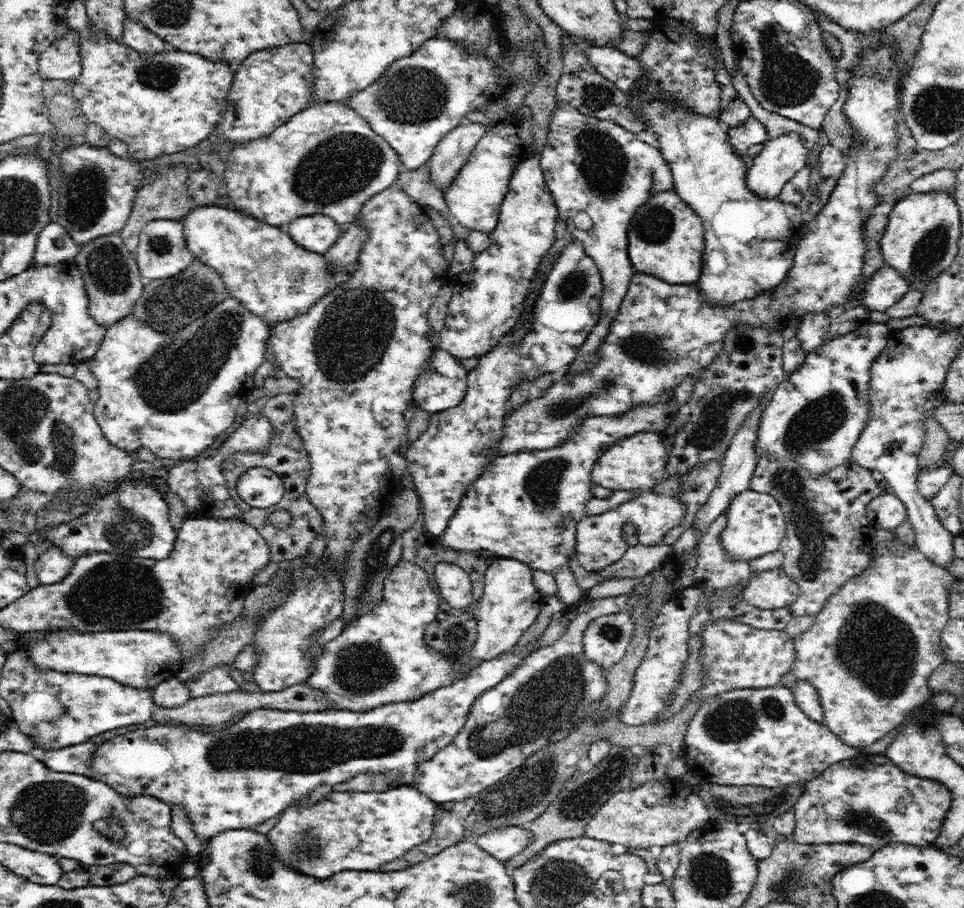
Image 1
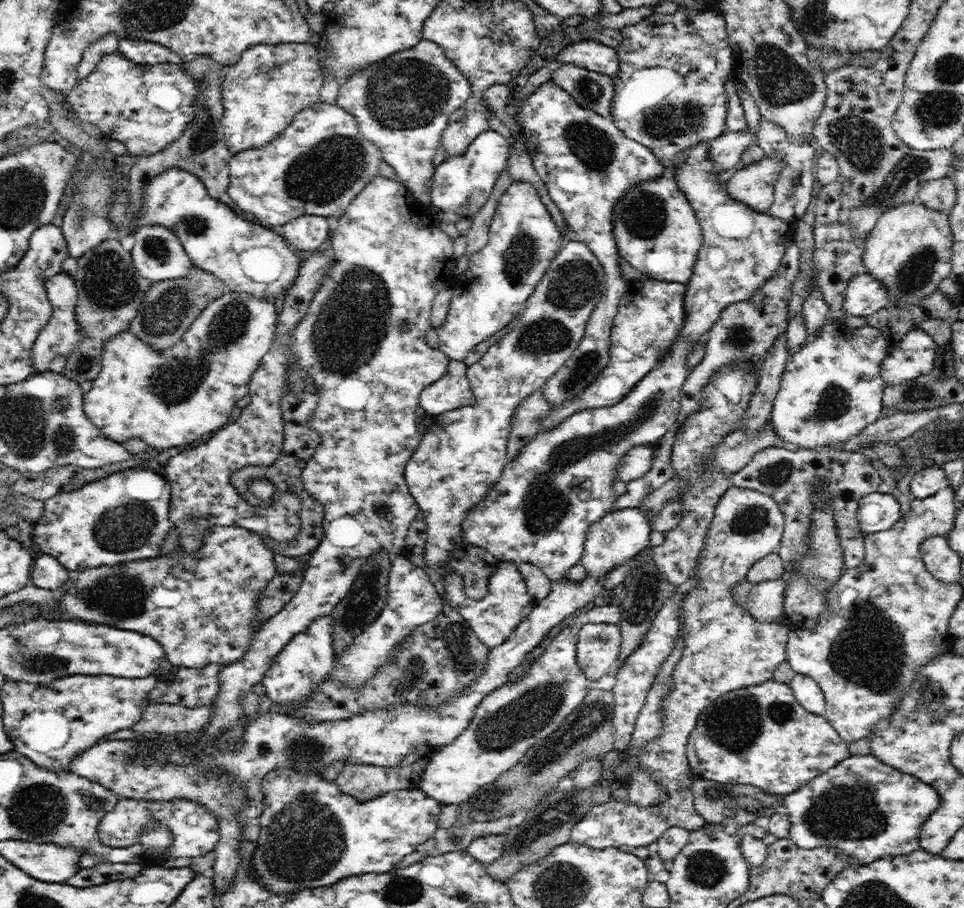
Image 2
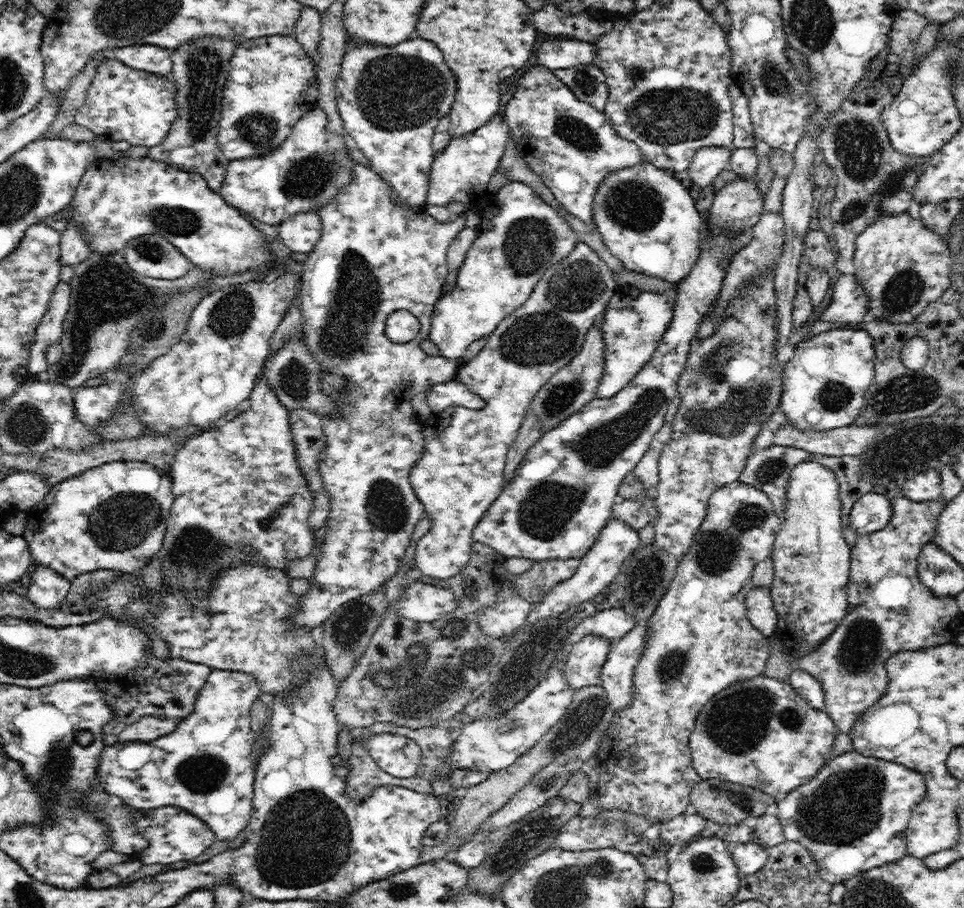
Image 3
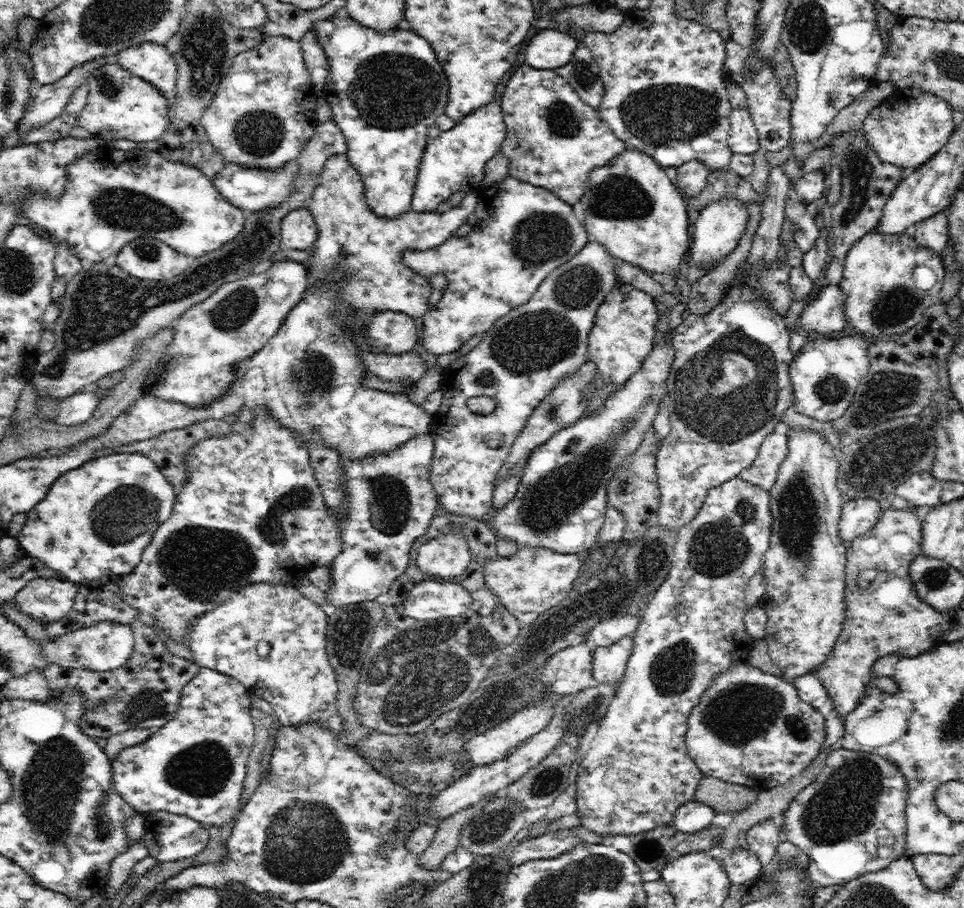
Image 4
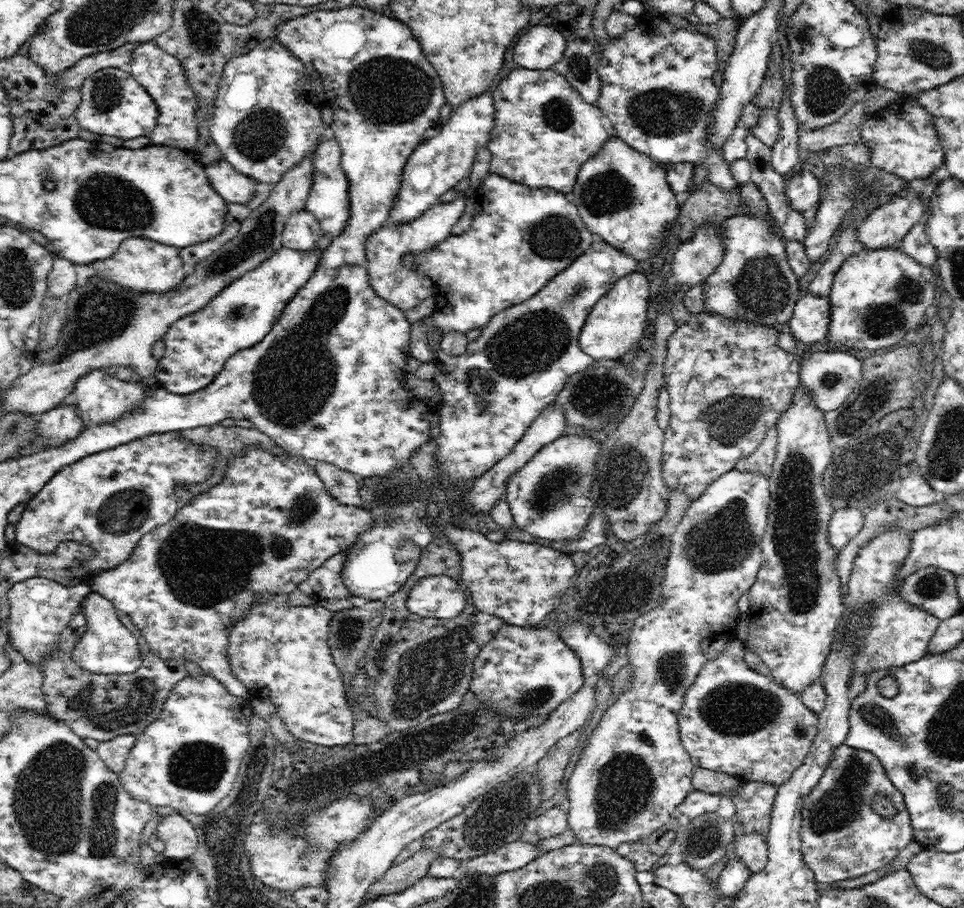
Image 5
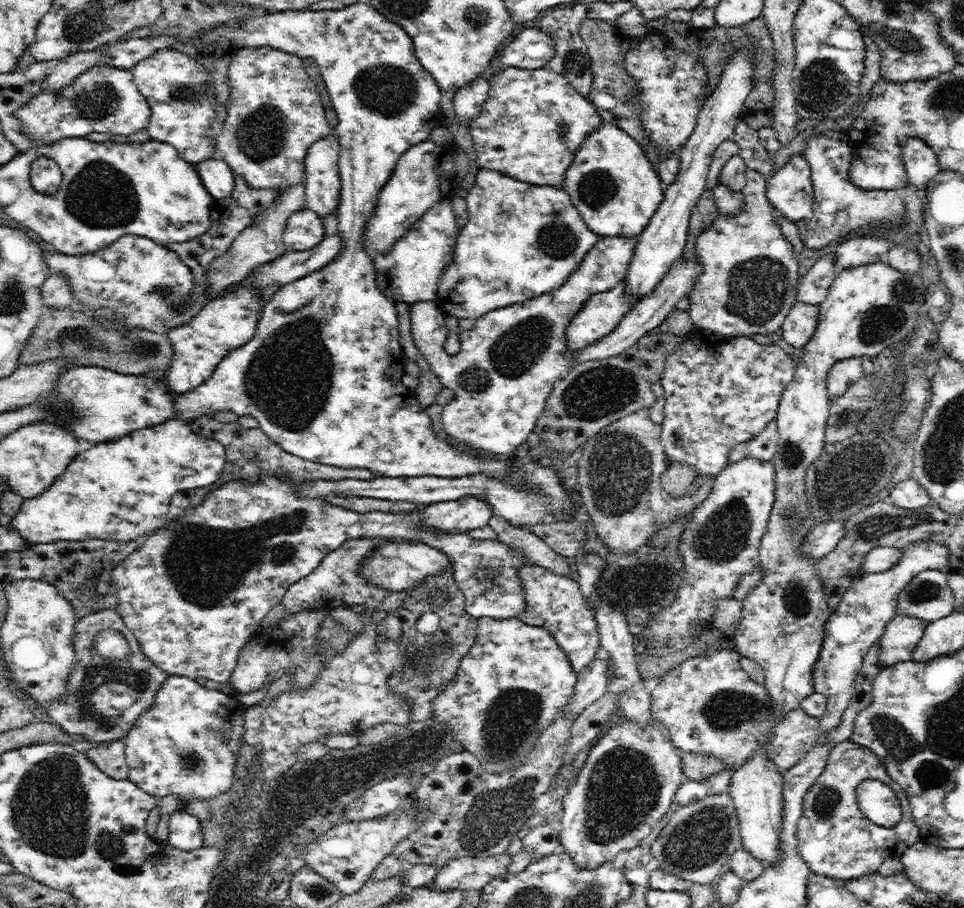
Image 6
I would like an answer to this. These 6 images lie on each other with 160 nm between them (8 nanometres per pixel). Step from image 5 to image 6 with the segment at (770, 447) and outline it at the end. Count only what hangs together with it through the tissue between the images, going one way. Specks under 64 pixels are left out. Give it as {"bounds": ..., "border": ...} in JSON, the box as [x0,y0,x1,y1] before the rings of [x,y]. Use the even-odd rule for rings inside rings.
{"bounds":[728,420,779,463],"border":[[[772,420],[772,422],[766,424],[766,428],[762,431],[753,440],[748,440],[746,443],[737,445],[728,454],[728,462],[735,463],[738,460],[748,458],[748,456],[763,460],[764,462],[773,460],[779,442],[777,422]]]}

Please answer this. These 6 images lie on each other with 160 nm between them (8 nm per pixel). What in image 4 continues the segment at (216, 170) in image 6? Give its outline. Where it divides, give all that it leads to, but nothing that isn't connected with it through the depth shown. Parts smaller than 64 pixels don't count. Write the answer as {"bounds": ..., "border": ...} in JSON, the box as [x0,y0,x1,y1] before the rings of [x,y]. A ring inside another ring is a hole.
{"bounds":[214,160,298,212],"border":[[[296,160],[288,164],[285,168],[278,168],[278,170],[260,170],[258,168],[241,166],[234,162],[225,163],[224,169],[214,176],[214,186],[224,198],[241,210],[258,212],[264,210],[264,208],[278,206],[294,190],[294,180],[296,180],[296,172],[298,172]]]}

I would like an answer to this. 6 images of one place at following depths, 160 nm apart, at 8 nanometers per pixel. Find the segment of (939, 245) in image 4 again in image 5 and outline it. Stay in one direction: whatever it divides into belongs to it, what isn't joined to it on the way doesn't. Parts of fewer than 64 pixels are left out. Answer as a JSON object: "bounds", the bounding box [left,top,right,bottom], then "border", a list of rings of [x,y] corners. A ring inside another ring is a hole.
{"bounds":[899,221,936,267],"border":[[[922,221],[912,226],[899,243],[899,247],[922,266],[932,267],[936,263],[936,247],[930,243]]]}

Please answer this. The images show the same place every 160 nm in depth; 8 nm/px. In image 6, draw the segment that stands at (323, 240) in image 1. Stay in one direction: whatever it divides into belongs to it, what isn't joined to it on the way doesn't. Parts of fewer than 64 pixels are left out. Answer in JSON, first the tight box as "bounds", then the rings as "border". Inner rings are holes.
{"bounds":[283,209,324,252],"border":[[[310,209],[293,212],[283,232],[286,252],[310,250],[324,237],[323,218]]]}

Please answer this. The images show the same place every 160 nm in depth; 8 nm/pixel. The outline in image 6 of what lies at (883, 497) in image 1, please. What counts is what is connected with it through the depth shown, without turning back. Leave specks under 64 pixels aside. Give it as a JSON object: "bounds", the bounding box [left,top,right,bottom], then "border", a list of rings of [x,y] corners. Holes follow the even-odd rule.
{"bounds":[800,520,844,559],"border":[[[826,520],[815,525],[800,546],[800,555],[821,559],[832,552],[844,538],[844,520]]]}

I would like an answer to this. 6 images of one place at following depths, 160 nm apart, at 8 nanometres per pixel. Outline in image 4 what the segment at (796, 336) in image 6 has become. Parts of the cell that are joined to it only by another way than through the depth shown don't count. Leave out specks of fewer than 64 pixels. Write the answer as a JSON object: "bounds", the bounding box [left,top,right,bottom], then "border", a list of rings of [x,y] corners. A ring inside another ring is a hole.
{"bounds":[799,285,846,334],"border":[[[824,285],[818,295],[803,310],[799,318],[801,332],[808,334],[830,334],[846,327],[846,311],[844,311],[846,295],[838,285]]]}

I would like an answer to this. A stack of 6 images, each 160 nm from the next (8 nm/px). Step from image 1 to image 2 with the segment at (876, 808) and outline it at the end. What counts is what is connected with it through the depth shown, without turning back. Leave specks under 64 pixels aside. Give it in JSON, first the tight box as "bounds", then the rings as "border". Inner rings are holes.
{"bounds":[783,753,938,866],"border":[[[872,753],[850,755],[819,774],[802,788],[784,795],[783,810],[790,817],[789,837],[800,848],[834,847],[851,858],[850,866],[864,866],[880,860],[882,856],[906,856],[920,848],[920,826],[938,808],[938,791],[918,777],[900,772],[897,768],[884,764]]]}

